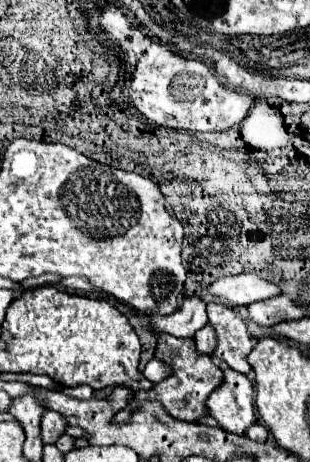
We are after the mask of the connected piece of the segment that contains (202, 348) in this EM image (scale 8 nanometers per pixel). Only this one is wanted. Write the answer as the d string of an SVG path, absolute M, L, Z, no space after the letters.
M204 325L196 335L194 335L194 343L196 349L204 355L212 355L216 349L216 331L212 329L212 325Z

